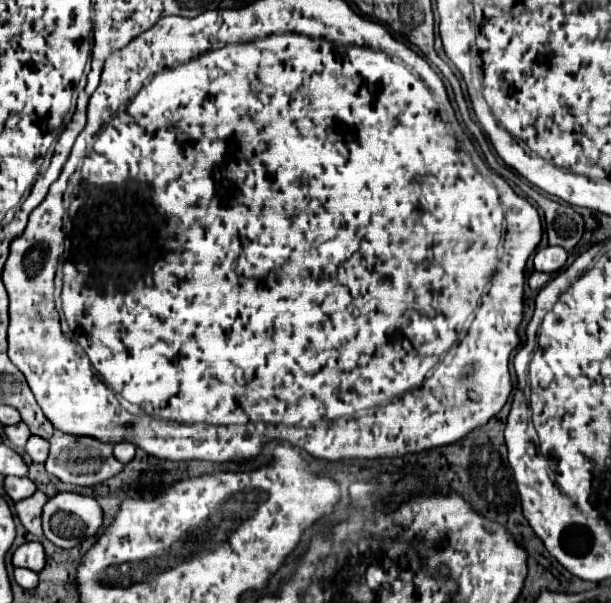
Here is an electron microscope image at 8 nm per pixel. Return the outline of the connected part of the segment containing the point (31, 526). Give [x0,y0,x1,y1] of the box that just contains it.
[16,491,48,537]

